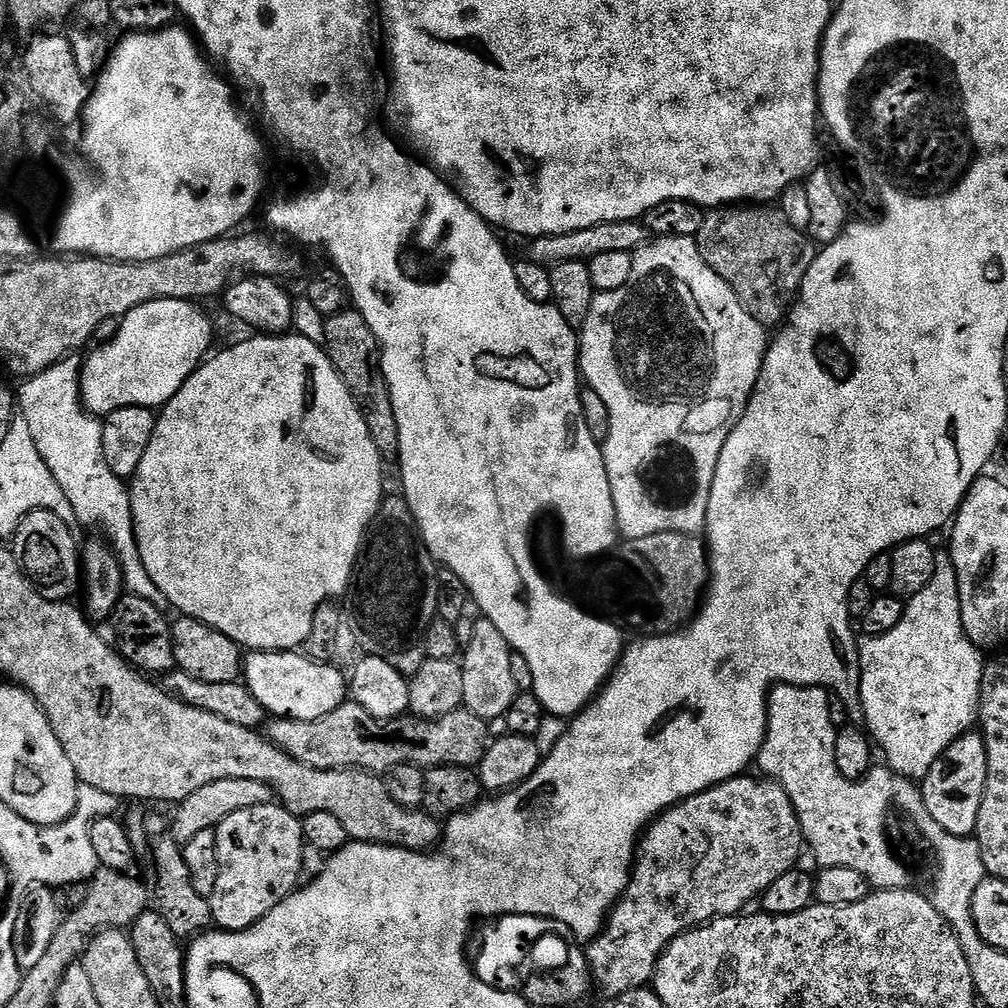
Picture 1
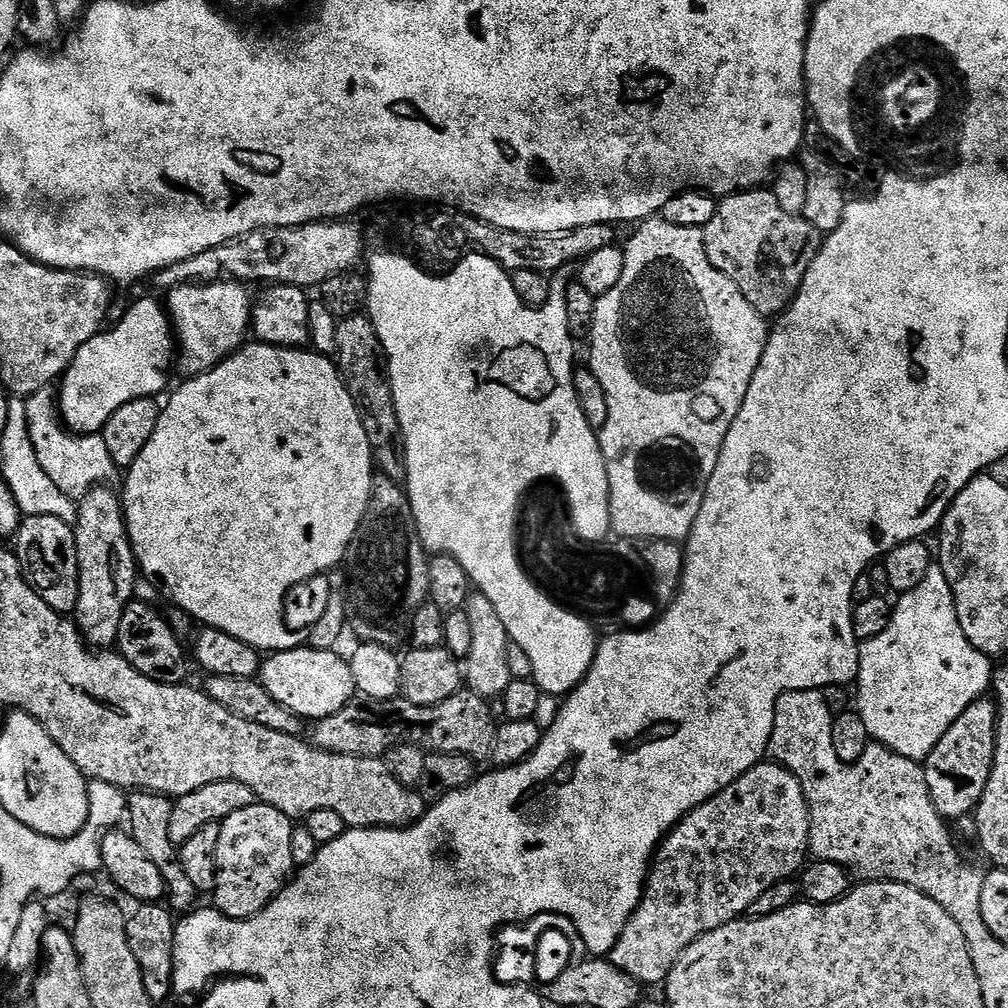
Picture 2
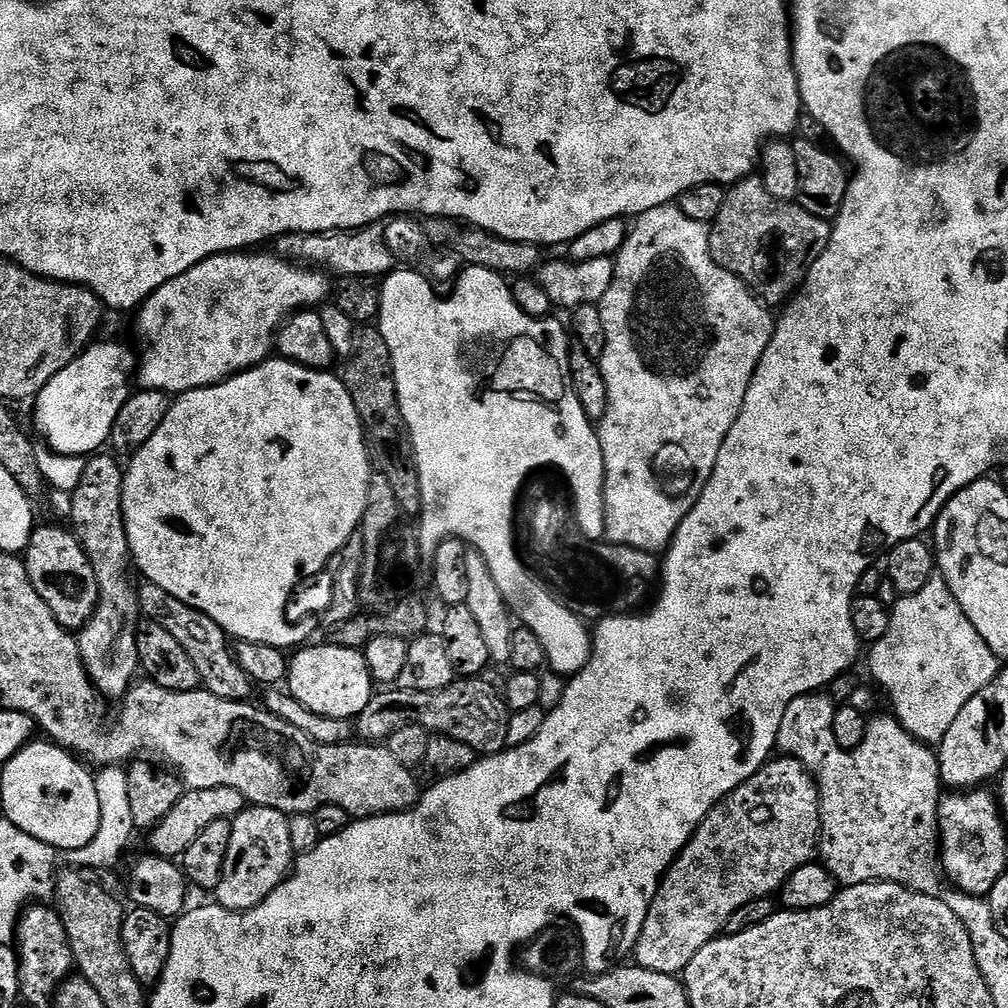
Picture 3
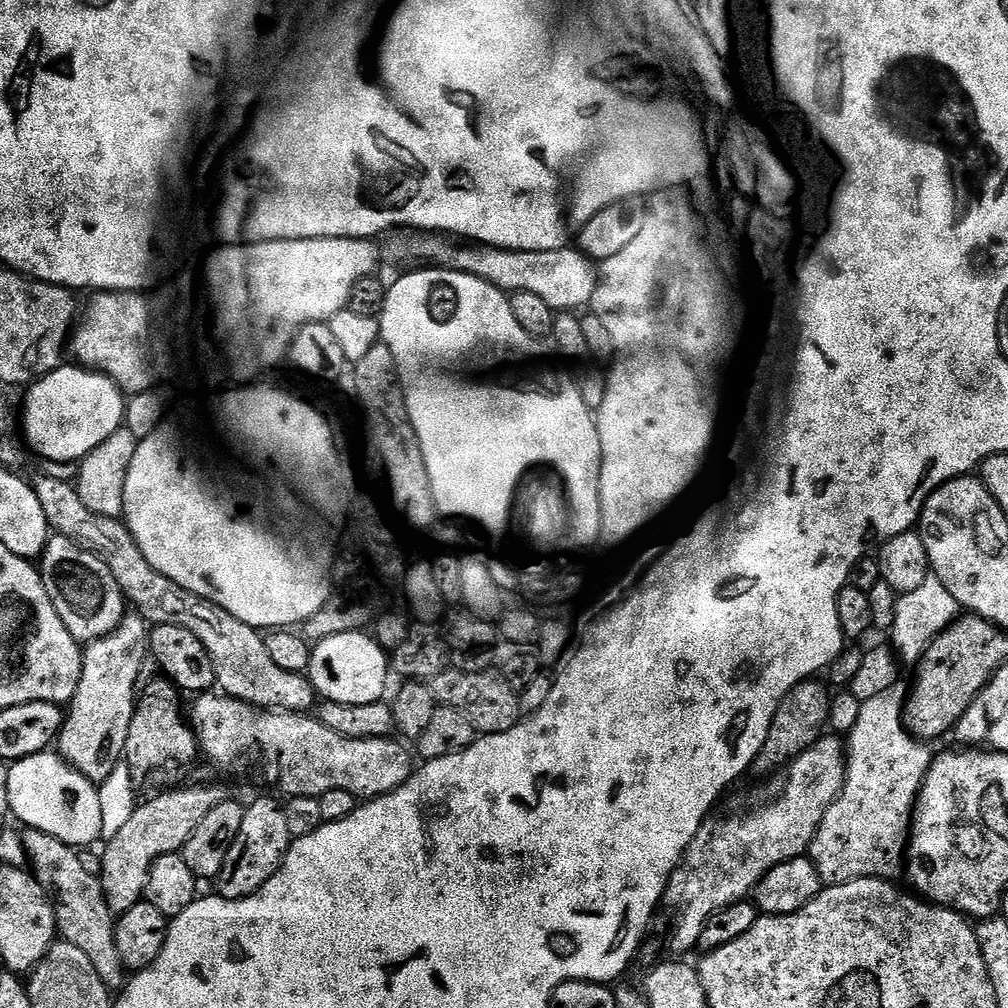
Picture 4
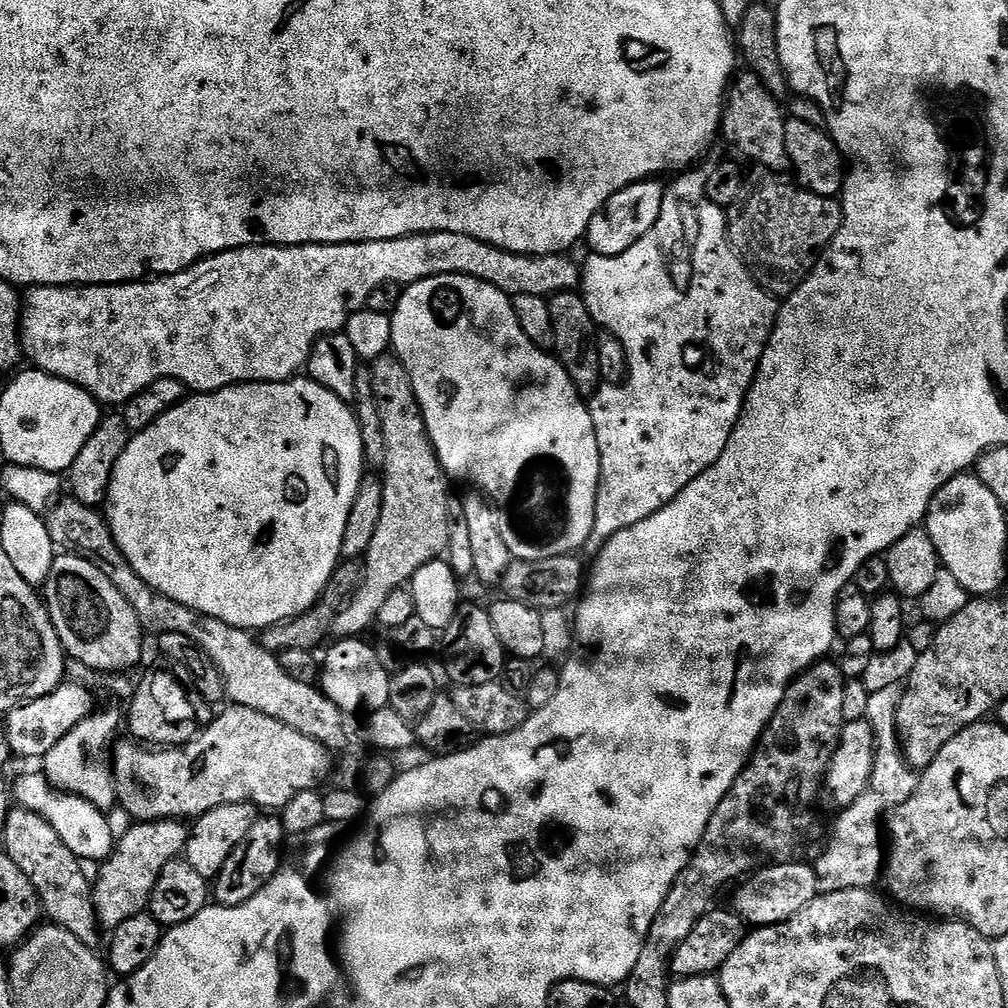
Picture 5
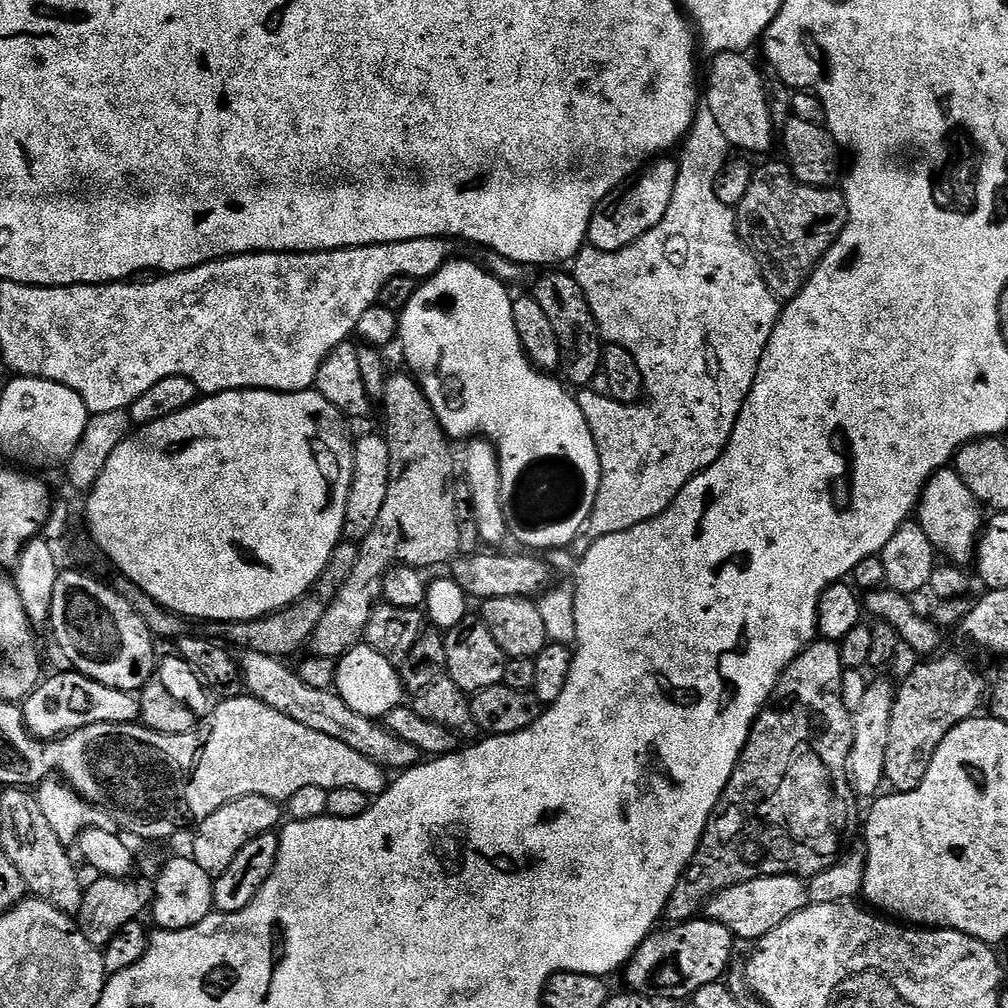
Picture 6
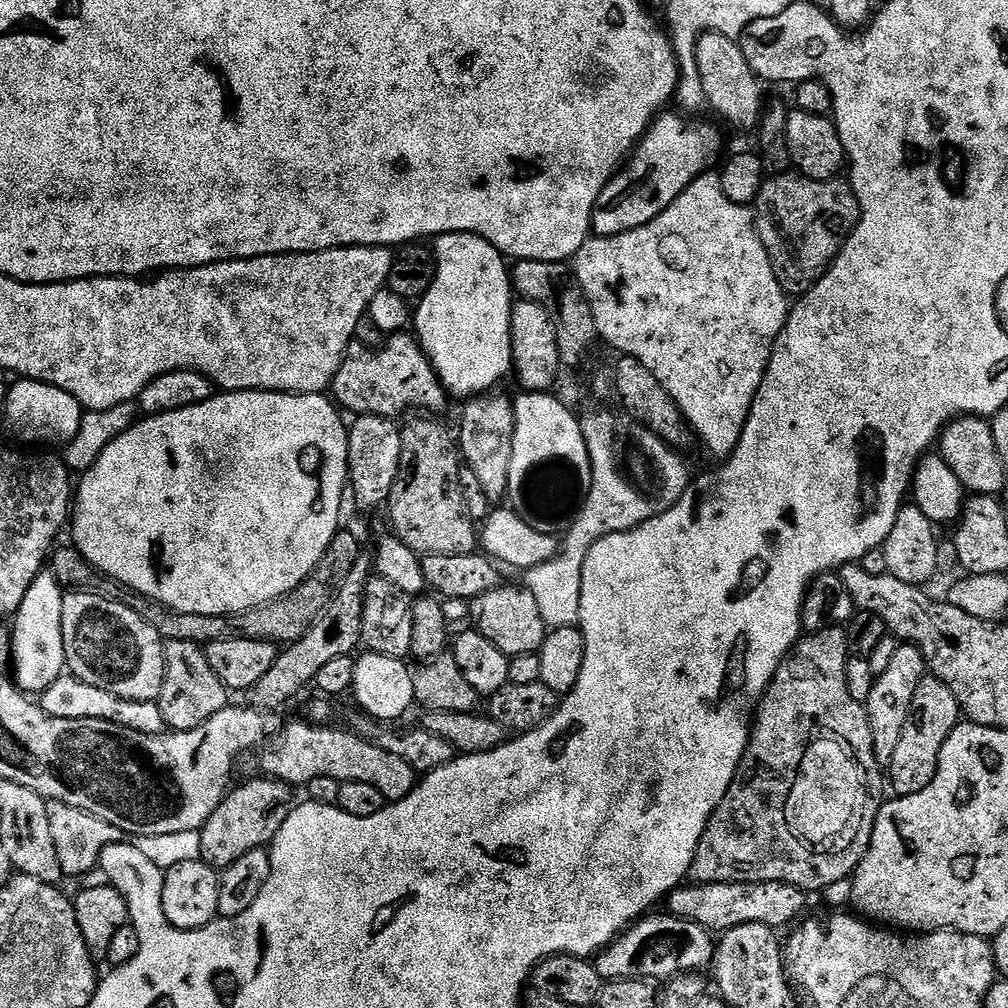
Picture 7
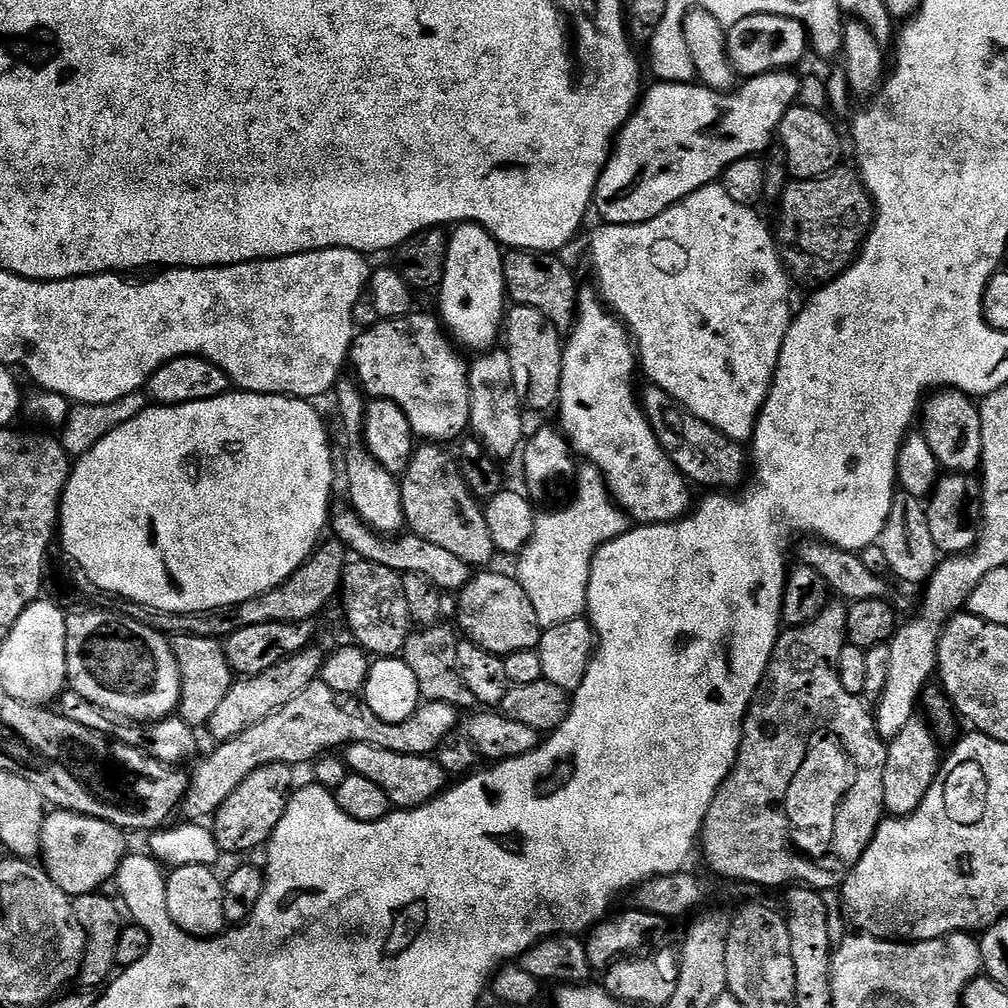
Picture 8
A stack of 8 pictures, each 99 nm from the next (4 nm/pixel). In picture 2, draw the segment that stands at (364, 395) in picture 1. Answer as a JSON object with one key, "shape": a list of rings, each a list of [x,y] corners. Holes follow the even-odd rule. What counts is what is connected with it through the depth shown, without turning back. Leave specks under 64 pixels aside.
{"shape":[[[368,315],[345,316],[339,321],[338,350],[334,363],[340,370],[340,377],[348,387],[349,394],[358,402],[362,426],[372,447],[373,461],[383,475],[397,482],[403,481],[406,476],[404,431],[400,429],[394,406],[392,379],[388,376],[388,358],[378,338],[378,330]]]}

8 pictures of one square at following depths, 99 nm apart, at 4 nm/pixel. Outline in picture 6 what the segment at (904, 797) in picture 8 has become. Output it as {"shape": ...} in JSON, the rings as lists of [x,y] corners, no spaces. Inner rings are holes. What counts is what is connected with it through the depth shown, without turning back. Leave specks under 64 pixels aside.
{"shape":[[[946,652],[920,662],[924,664],[918,665],[896,688],[884,771],[892,792],[918,790],[922,778],[926,778],[926,770],[930,770],[930,762],[934,762],[934,754],[938,754],[938,746],[942,746],[942,738],[954,726],[977,715],[981,711],[980,703],[983,700],[985,703],[989,695],[990,684],[968,665],[967,658]]]}

